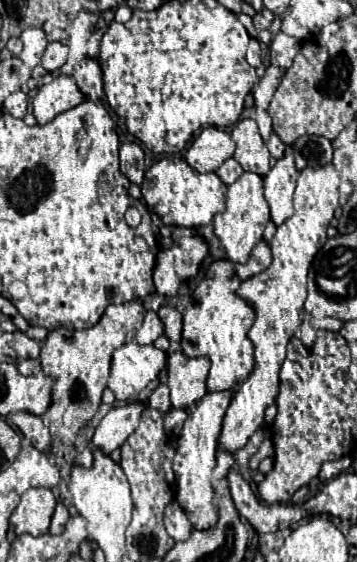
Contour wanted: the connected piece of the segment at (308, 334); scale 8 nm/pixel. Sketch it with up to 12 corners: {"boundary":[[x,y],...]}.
{"boundary":[[309,321],[301,323],[301,343],[313,347],[315,331]]}

